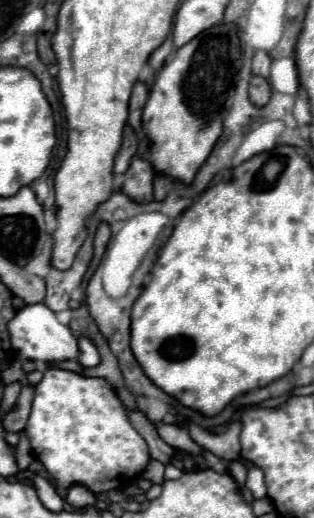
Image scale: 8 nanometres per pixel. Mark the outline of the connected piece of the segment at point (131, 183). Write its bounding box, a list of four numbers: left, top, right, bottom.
[122,158,154,204]

